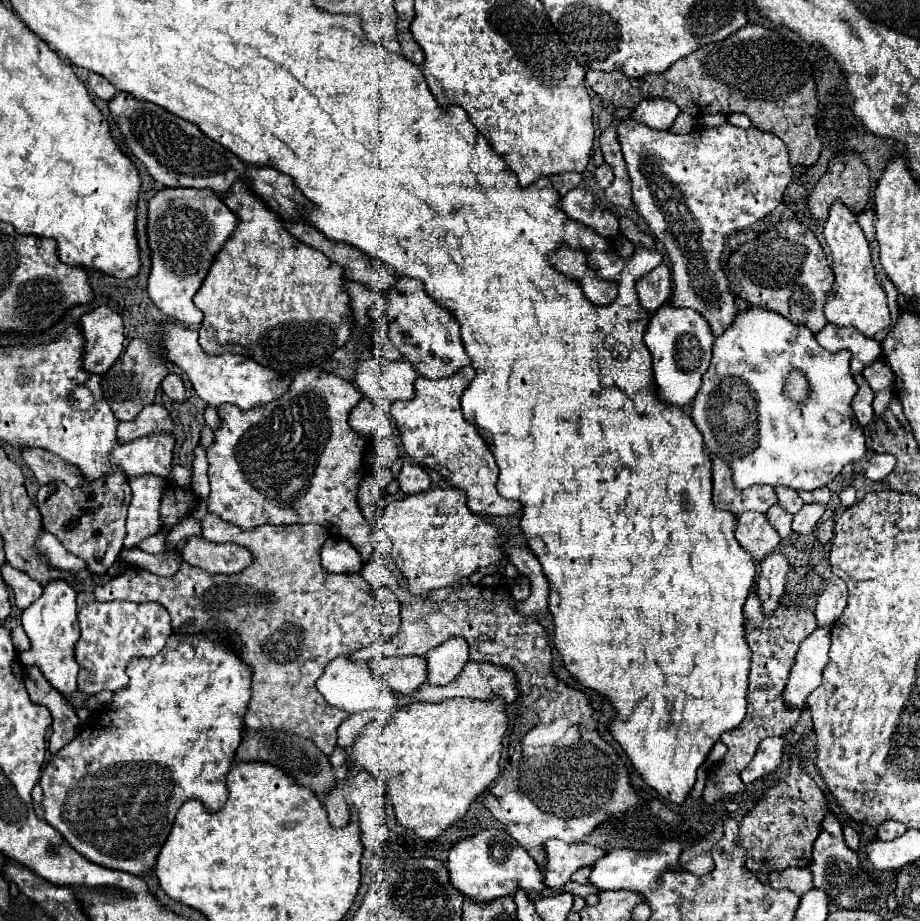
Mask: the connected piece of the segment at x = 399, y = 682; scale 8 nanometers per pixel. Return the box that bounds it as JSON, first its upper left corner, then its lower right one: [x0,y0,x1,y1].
[370,656,426,694]

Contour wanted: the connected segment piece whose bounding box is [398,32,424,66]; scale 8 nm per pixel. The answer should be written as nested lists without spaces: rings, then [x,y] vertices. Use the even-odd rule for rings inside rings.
[[[400,32],[400,34],[398,34],[398,42],[400,42],[400,46],[402,46],[402,54],[404,54],[410,62],[414,62],[414,64],[418,64],[418,66],[424,62],[424,54],[422,54],[420,46],[416,44],[416,40],[412,38],[412,32]]]

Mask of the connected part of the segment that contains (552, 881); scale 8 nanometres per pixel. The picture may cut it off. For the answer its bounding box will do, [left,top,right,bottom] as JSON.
[542,840,606,888]

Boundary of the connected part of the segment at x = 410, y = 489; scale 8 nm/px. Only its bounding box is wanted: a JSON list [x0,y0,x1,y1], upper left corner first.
[398,462,430,494]

